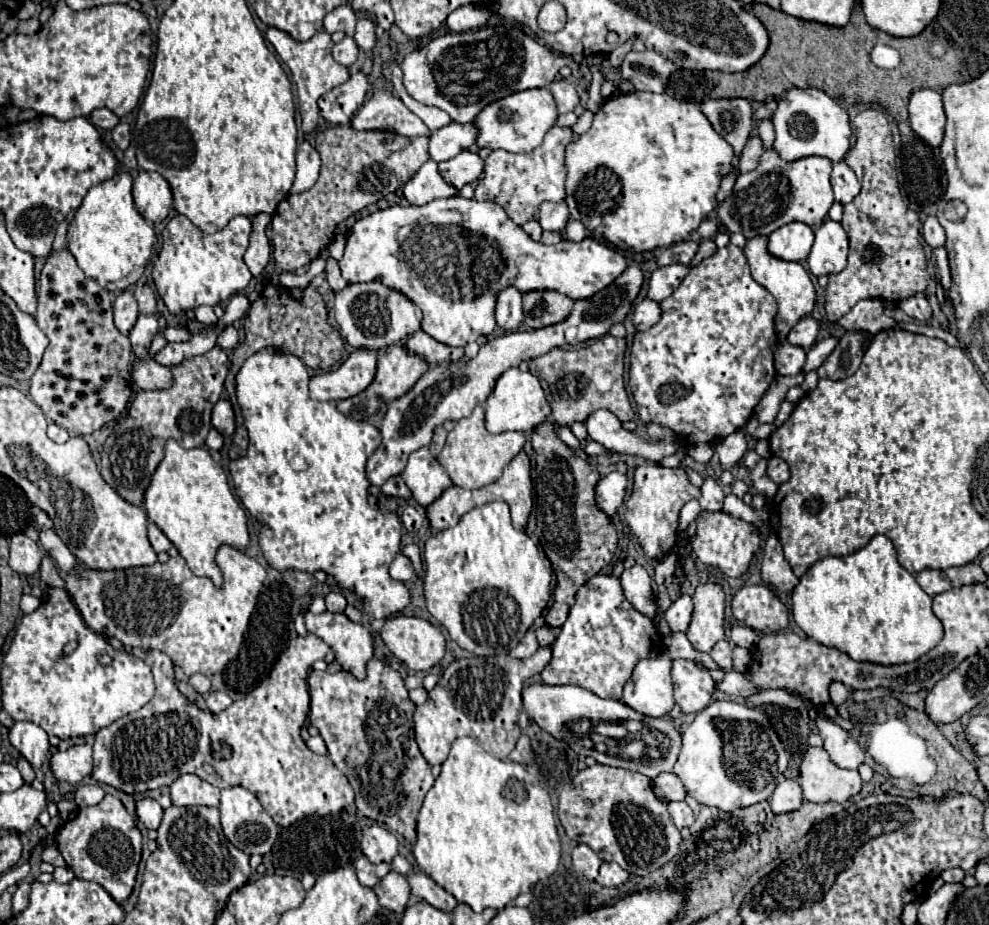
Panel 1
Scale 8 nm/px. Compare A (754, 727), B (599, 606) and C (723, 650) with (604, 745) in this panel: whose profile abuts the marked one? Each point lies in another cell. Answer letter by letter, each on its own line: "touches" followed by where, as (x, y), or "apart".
A: touches (680, 749)
B: touches (584, 689)
C: apart

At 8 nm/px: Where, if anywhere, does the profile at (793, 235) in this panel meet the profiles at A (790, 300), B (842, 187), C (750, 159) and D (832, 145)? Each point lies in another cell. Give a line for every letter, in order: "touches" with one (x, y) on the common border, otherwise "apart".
A: touches (779, 257)
B: apart
C: apart
D: apart

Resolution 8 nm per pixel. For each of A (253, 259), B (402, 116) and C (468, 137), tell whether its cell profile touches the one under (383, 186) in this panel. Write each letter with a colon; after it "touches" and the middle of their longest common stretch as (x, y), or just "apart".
A: touches (271, 246)
B: touches (387, 131)
C: touches (428, 148)

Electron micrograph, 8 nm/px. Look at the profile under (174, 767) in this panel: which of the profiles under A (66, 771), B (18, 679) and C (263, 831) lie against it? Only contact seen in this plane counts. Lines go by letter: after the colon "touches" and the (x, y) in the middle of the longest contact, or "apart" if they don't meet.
A: touches (91, 760)
B: touches (142, 706)
C: touches (256, 799)

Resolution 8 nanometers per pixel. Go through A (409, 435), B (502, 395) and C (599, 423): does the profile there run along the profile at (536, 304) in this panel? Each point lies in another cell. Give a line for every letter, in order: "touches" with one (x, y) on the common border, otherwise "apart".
A: touches (555, 323)
B: apart
C: apart

